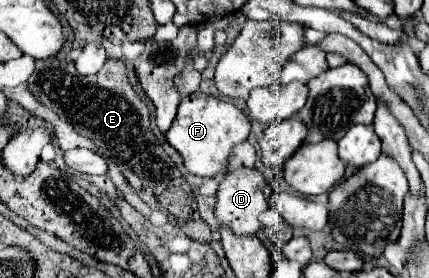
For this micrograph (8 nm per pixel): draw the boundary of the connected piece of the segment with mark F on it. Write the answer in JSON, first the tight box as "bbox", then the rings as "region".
{"bbox":[166,92,250,176],"region":[[[194,92],[184,96],[178,106],[174,124],[166,132],[168,142],[180,152],[186,168],[196,176],[216,176],[226,170],[230,150],[250,134],[250,118],[232,102],[222,102],[210,94]]]}

